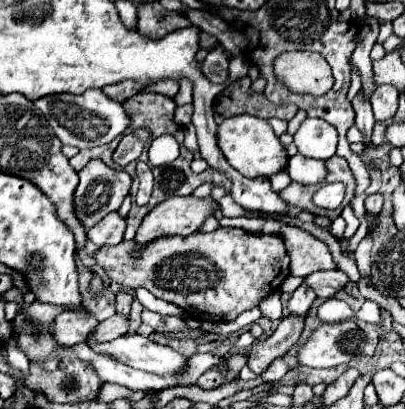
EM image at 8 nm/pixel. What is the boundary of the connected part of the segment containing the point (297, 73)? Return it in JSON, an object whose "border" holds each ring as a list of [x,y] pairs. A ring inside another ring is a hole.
{"border":[[[283,52],[273,62],[280,82],[295,94],[321,96],[333,86],[333,76],[327,60],[317,52]]]}

